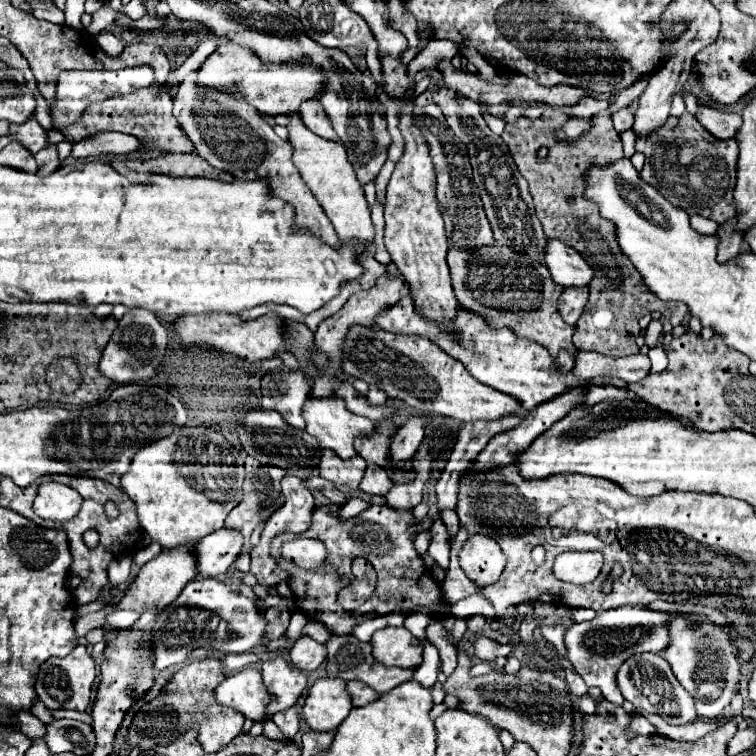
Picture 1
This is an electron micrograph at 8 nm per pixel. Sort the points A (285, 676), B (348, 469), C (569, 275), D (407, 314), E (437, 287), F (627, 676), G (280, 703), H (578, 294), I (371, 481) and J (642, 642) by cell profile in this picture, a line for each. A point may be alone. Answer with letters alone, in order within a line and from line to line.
A G
B
C
D
E
F
H
I
J

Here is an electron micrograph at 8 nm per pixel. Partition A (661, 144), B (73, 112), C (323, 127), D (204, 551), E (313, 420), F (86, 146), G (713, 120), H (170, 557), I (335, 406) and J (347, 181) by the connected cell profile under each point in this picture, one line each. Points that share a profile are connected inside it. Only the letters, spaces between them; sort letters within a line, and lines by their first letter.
A
B
C
D
E I
F
G
H
J

